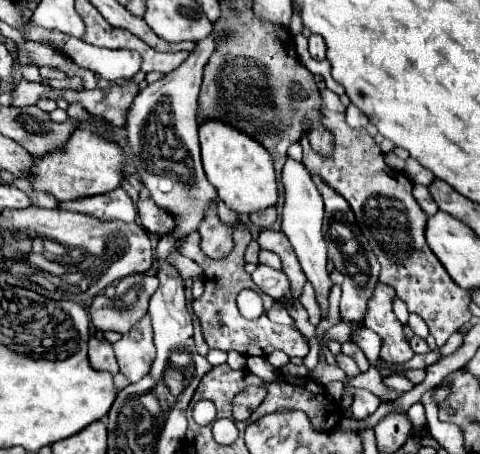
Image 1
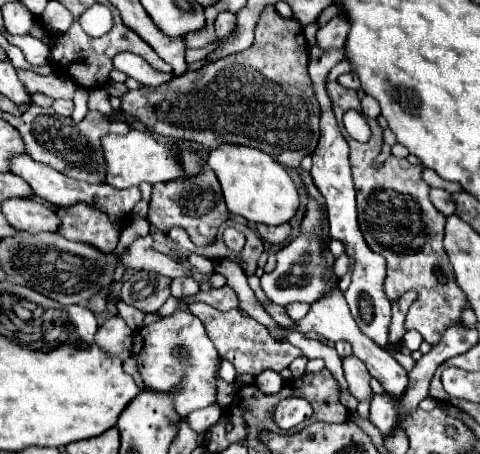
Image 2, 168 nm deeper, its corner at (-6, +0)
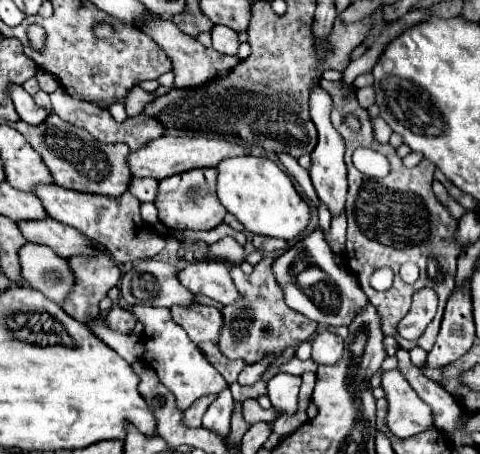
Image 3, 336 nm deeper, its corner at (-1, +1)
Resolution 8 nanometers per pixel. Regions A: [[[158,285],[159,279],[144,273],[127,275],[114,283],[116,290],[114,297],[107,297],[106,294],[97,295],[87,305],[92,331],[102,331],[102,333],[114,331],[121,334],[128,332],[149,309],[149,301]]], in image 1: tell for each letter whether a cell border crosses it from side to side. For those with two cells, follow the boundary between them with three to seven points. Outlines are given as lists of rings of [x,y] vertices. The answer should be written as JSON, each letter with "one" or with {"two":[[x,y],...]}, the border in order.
{"A":"one"}

